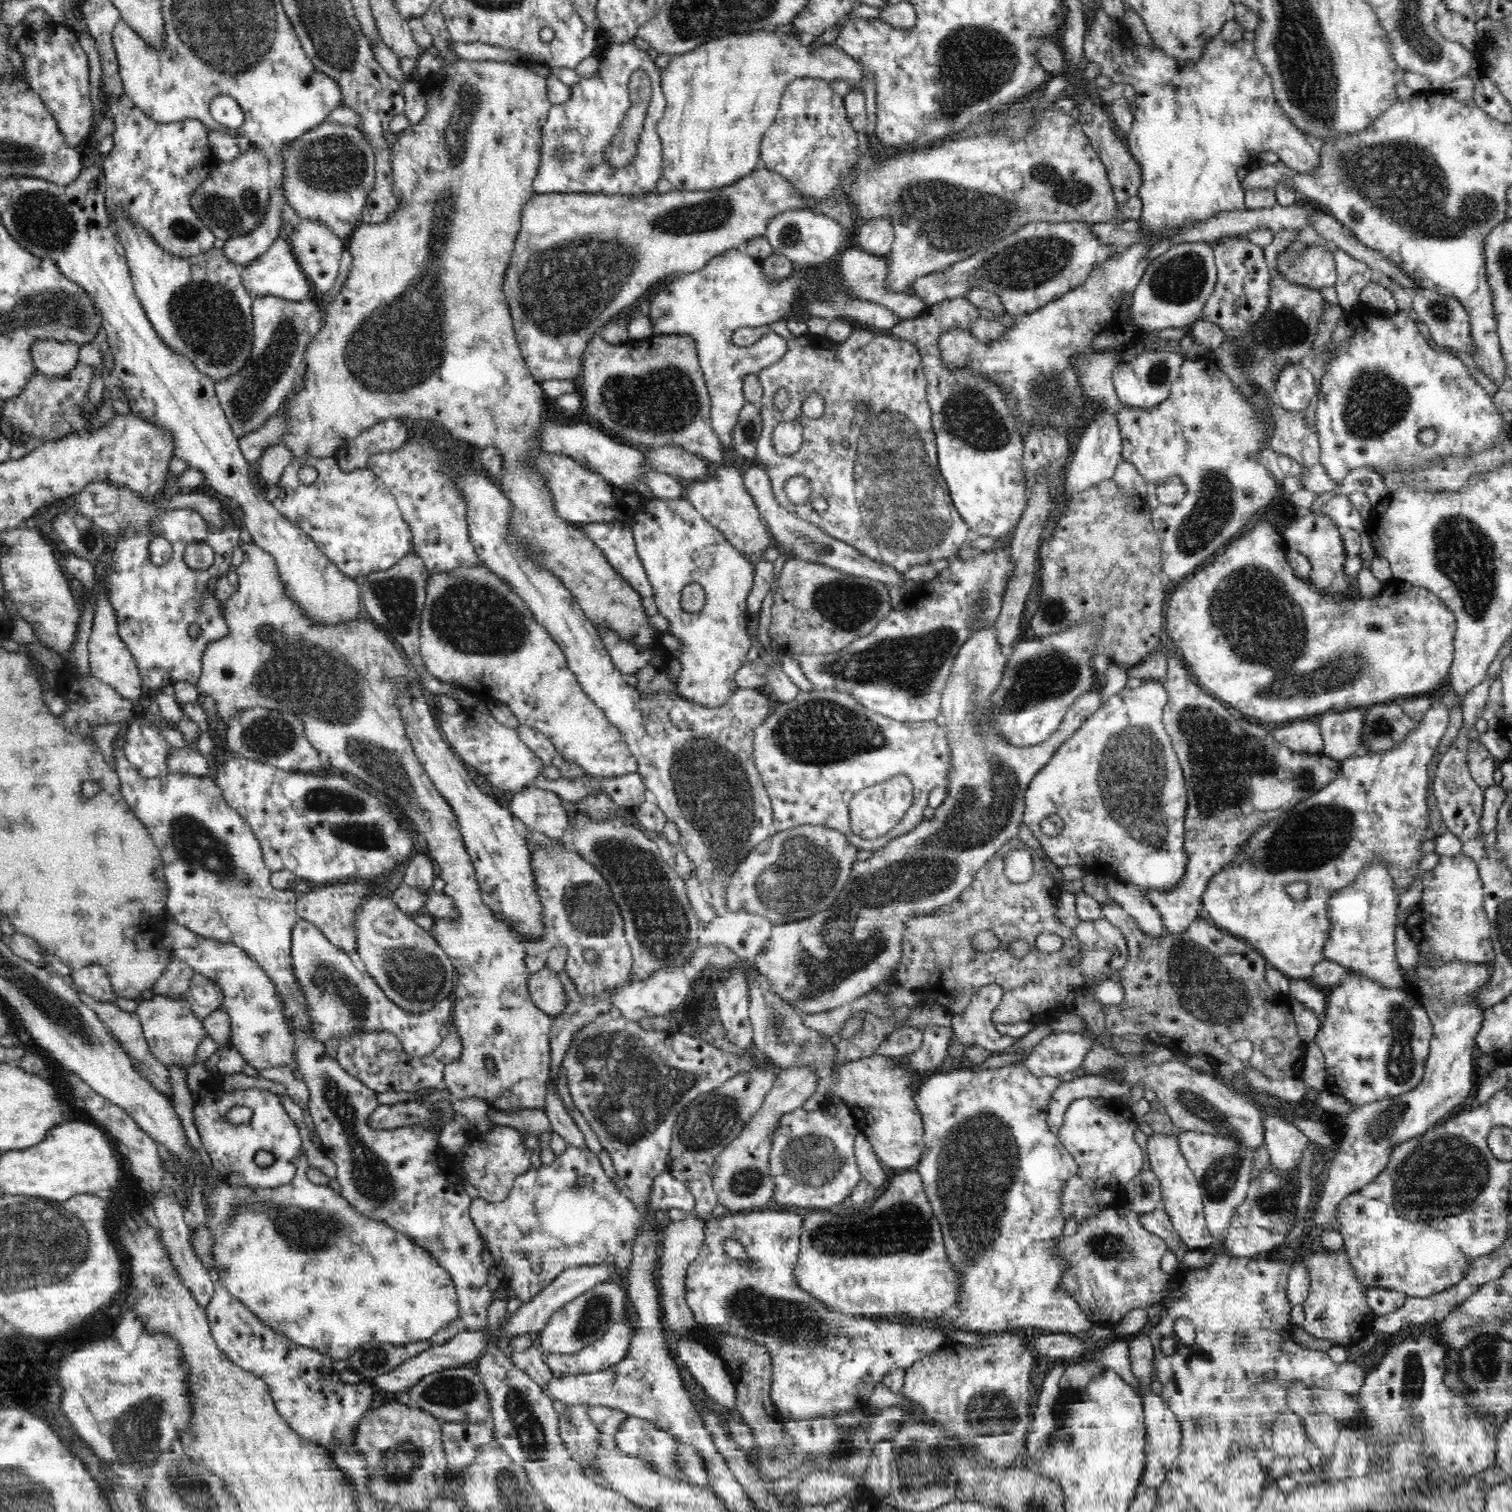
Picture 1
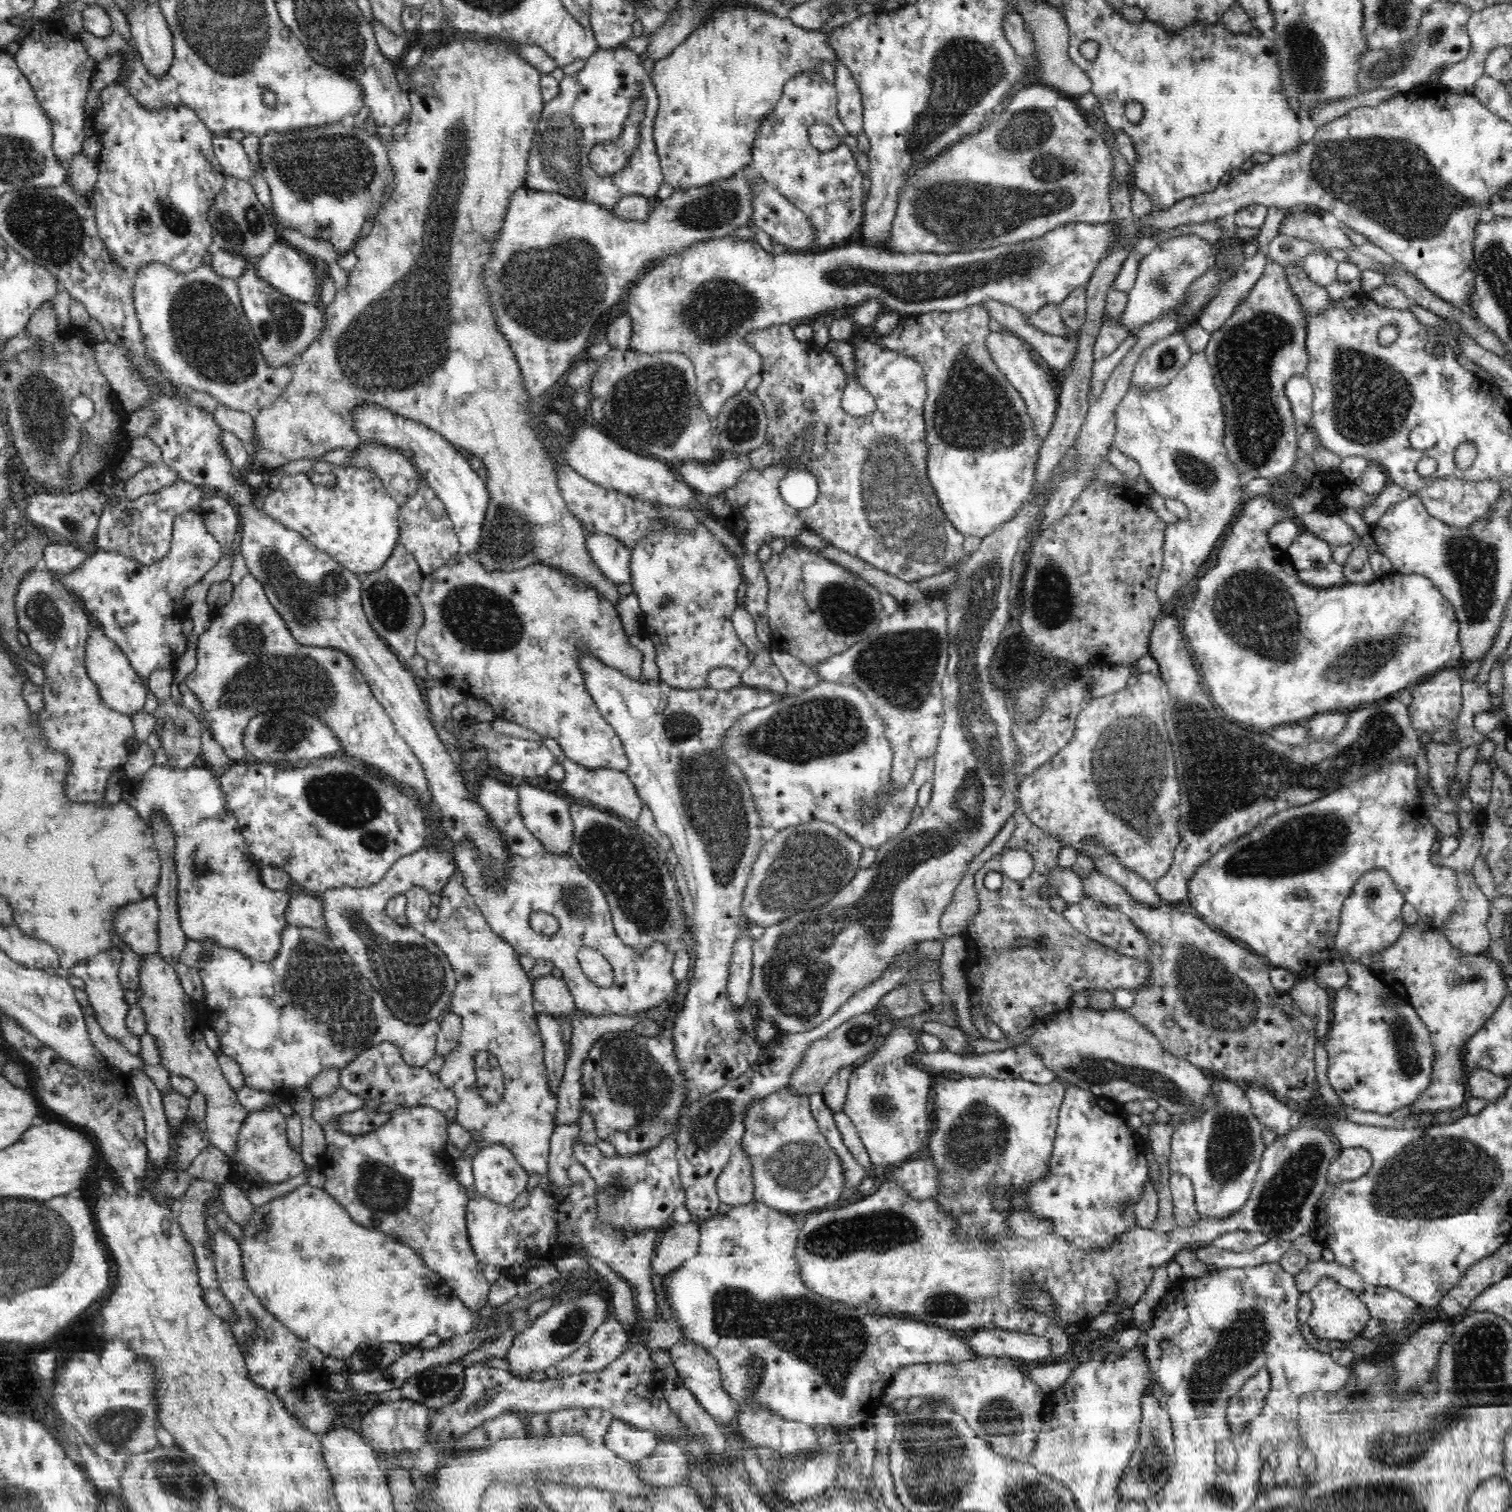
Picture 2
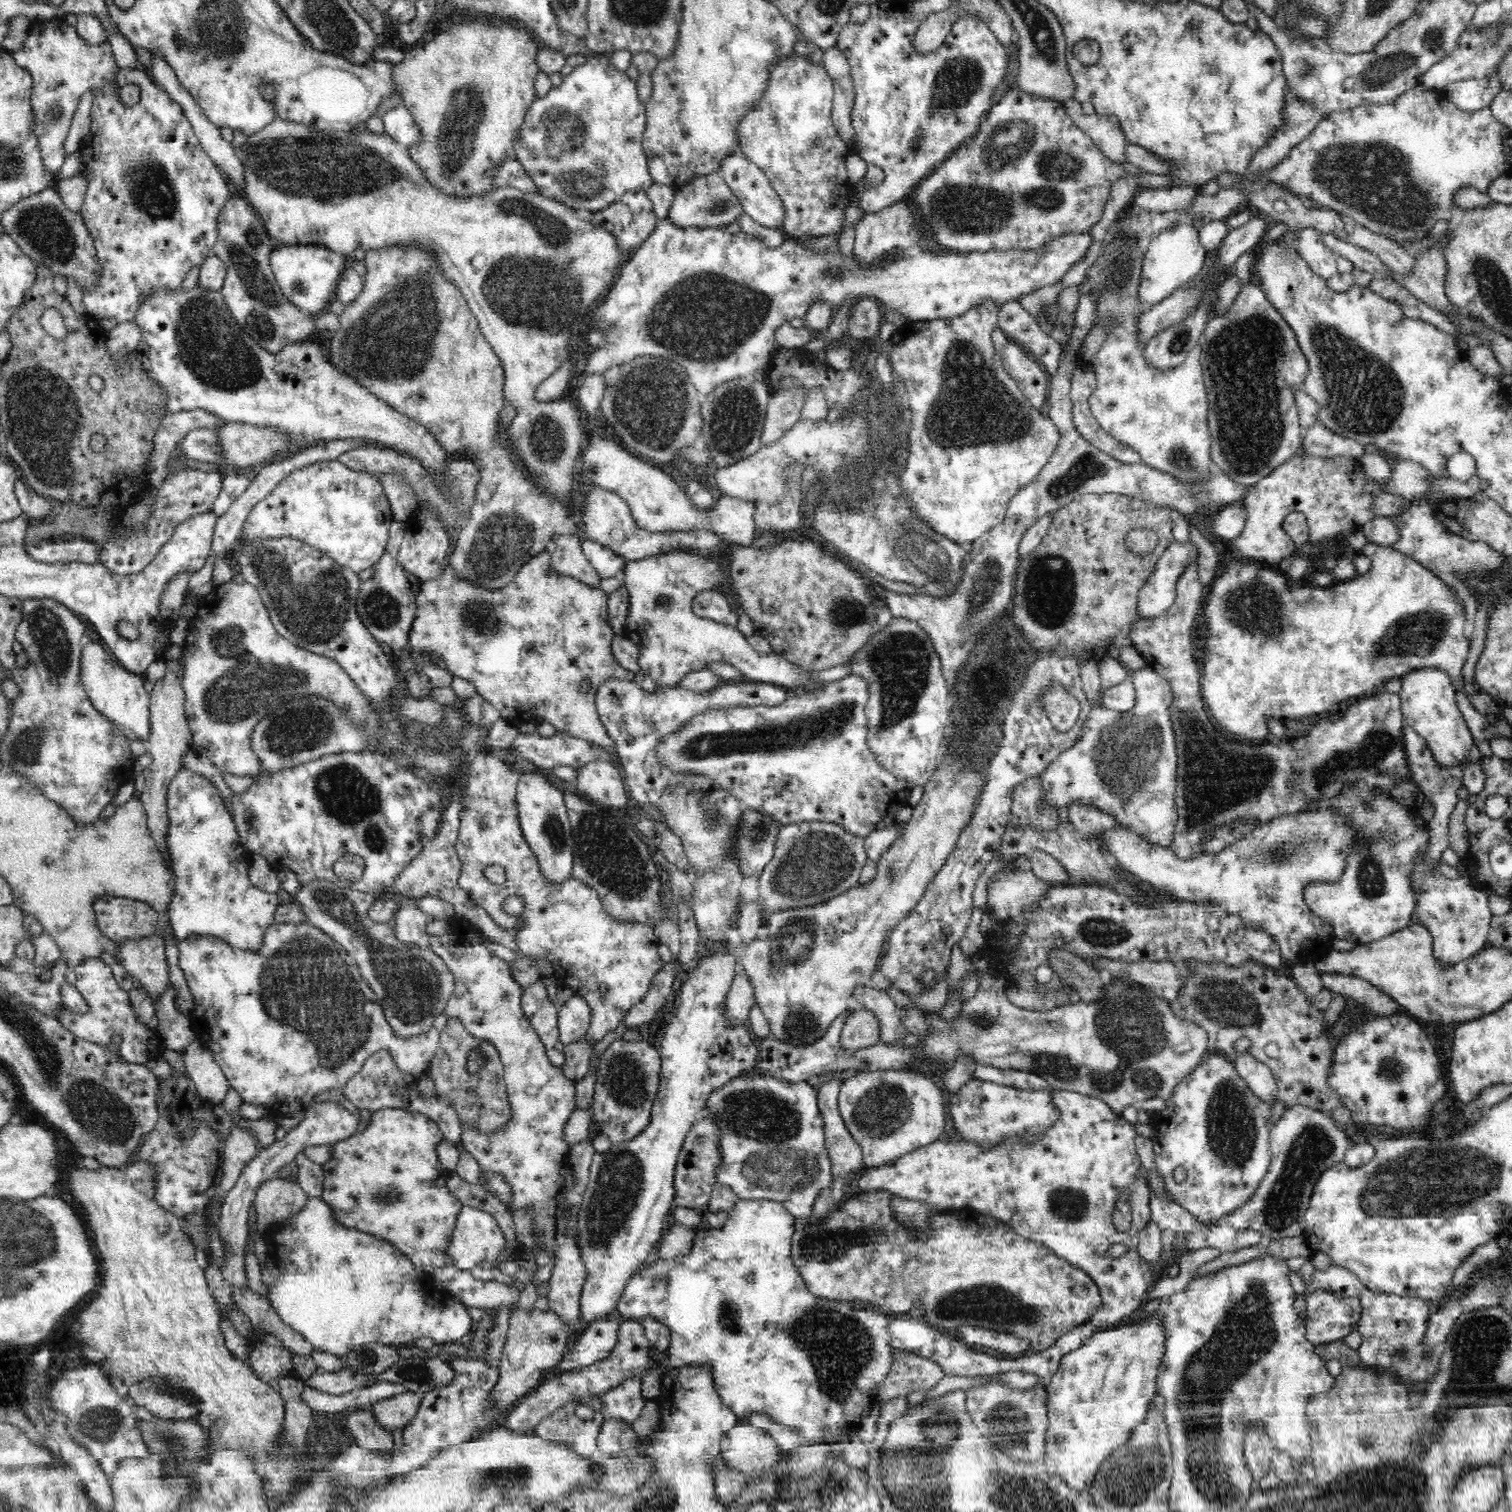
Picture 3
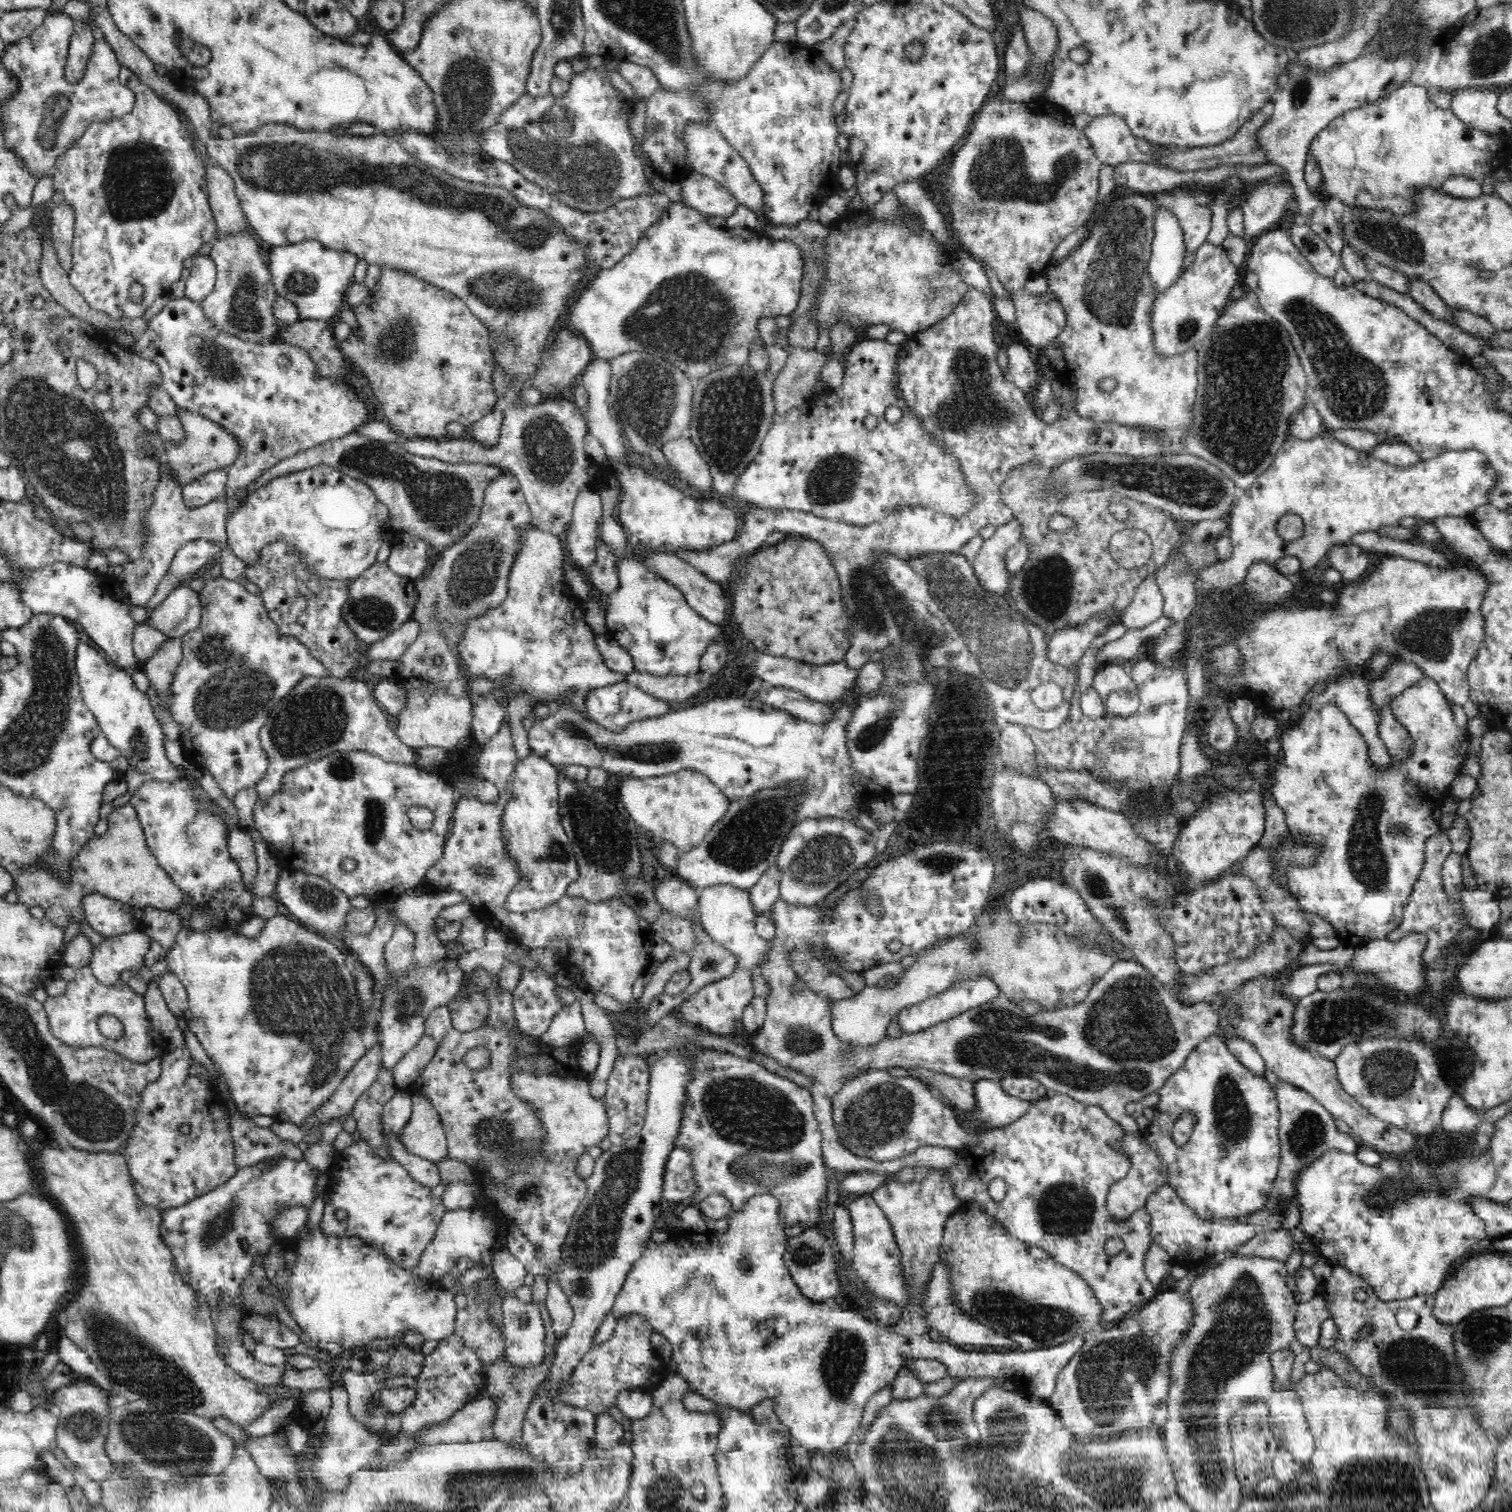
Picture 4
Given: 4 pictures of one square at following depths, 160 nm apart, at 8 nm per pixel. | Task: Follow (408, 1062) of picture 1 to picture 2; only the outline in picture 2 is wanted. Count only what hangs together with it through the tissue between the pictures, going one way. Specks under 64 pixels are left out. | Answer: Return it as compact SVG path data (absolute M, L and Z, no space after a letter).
M380 1042L364 1050L358 1058L348 1062L339 1074L342 1088L366 1100L370 1106L384 1103L398 1104L400 1108L430 1106L440 1111L448 1123L456 1119L458 1099L455 1093L443 1084L439 1074L432 1075L425 1066L408 1066L402 1058L401 1050L391 1042Z

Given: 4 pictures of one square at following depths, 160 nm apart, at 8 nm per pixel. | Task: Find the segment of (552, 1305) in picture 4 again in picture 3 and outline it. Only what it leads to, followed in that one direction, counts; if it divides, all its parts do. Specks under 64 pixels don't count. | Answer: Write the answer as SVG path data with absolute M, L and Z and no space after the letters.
M455 916L450 920L449 929L446 930L446 934L442 934L442 936L432 936L426 935L425 943L428 943L428 946L438 955L440 958L448 965L450 971L455 978L455 989L450 996L450 1000L448 1000L448 1004L446 1004L445 1014L449 1016L449 1018L458 1018L462 1021L462 1024L468 1029L468 1032L476 1039L484 1039L489 1043L492 1043L499 1052L499 1056L501 1058L501 1062L503 1063L503 1078L507 1087L507 1094L509 1095L509 1102L512 1108L512 1119L511 1122L502 1129L494 1130L492 1134L484 1134L483 1132L478 1132L476 1127L472 1127L472 1125L462 1125L462 1134L461 1134L461 1142L464 1144L466 1151L472 1155L474 1159L479 1164L481 1168L481 1172L486 1174L486 1172L497 1172L498 1174L502 1175L502 1178L506 1181L507 1186L510 1187L511 1197L509 1201L505 1202L505 1206L511 1211L516 1212L523 1210L530 1204L532 1208L534 1208L534 1234L536 1235L535 1239L535 1246L534 1251L537 1250L536 1247L543 1248L548 1252L548 1256L554 1257L554 1267L552 1275L549 1279L548 1283L548 1292L547 1292L547 1299L549 1302L549 1310L555 1312L564 1324L568 1324L570 1326L575 1326L578 1322L578 1314L580 1310L580 1299L581 1299L581 1292L582 1287L586 1278L586 1267L583 1265L582 1259L580 1259L579 1250L576 1244L576 1241L568 1235L569 1229L569 1215L571 1214L571 1210L566 1207L566 1197L564 1196L565 1188L566 1188L566 1176L570 1174L570 1165L569 1162L569 1155L571 1152L571 1147L568 1145L568 1142L565 1140L564 1129L566 1129L567 1121L570 1119L570 1116L577 1110L577 1097L575 1092L575 1082L570 1080L564 1075L564 1071L562 1071L562 1067L557 1067L552 1064L552 1061L548 1058L548 1053L546 1052L546 1047L540 1038L540 1035L534 1030L534 1027L530 1024L528 1018L524 1014L524 1011L521 1007L521 998L523 995L523 988L514 980L514 977L511 973L511 968L508 962L498 958L491 950L488 950L484 946L486 936L475 929L475 927L470 924L466 919L461 918L459 916Z

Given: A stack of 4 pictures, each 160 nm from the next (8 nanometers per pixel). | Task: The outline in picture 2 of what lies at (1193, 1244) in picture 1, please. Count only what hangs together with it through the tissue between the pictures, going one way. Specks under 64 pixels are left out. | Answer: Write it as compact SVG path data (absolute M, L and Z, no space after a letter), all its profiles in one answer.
M1171 1174L1169 1187L1173 1198L1174 1215L1178 1227L1189 1227L1198 1224L1202 1218L1195 1207L1194 1187L1189 1176Z

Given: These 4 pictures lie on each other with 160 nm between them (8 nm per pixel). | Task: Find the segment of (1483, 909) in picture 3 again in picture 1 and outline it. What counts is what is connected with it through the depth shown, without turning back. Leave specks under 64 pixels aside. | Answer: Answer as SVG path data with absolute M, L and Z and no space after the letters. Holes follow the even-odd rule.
M1444 703L1431 706L1425 713L1425 717L1420 723L1416 724L1416 731L1412 732L1406 741L1403 741L1397 748L1390 751L1382 752L1369 752L1363 756L1354 756L1341 761L1340 774L1336 776L1332 782L1328 782L1322 790L1314 793L1314 796L1308 797L1306 800L1300 801L1292 807L1288 807L1285 811L1274 817L1272 820L1267 820L1263 825L1260 825L1253 835L1244 843L1239 846L1241 848L1239 852L1229 863L1226 863L1221 871L1218 871L1210 878L1206 890L1202 893L1203 902L1203 914L1209 919L1218 929L1228 932L1234 937L1245 940L1245 942L1260 953L1267 962L1273 966L1276 970L1279 970L1282 974L1288 976L1291 979L1305 979L1312 976L1314 966L1318 962L1324 960L1324 944L1328 942L1328 936L1330 936L1330 928L1332 923L1328 919L1328 900L1336 894L1340 888L1350 887L1356 883L1358 874L1377 858L1379 862L1383 862L1383 865L1390 873L1390 877L1393 879L1393 884L1398 888L1398 895L1404 894L1408 887L1413 882L1423 882L1425 874L1420 873L1420 860L1424 858L1425 853L1422 852L1422 838L1424 838L1424 832L1428 830L1429 816L1428 816L1428 782L1430 782L1430 776L1428 776L1428 762L1436 752L1438 746L1441 744L1442 738L1446 735L1449 724L1450 709L1444 705ZM1295 882L1305 882L1310 886L1307 890L1307 895L1303 900L1294 901L1288 893L1286 893L1286 886Z

